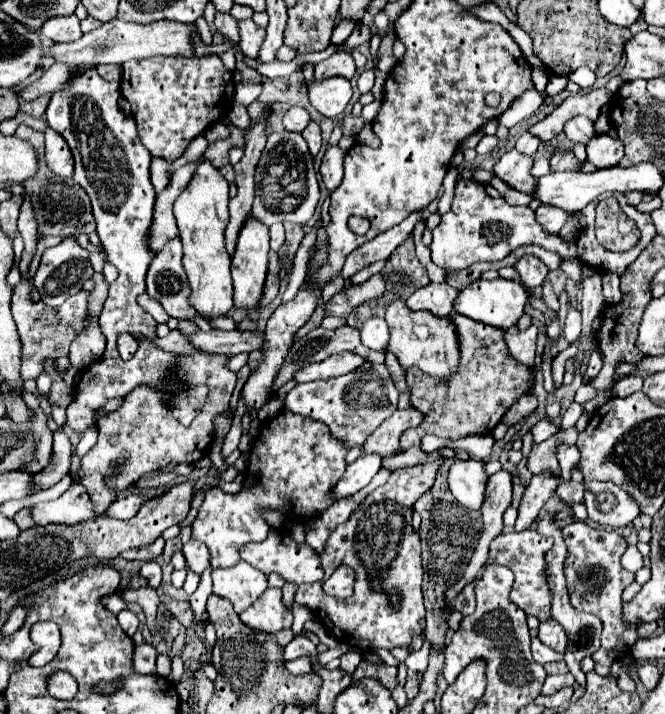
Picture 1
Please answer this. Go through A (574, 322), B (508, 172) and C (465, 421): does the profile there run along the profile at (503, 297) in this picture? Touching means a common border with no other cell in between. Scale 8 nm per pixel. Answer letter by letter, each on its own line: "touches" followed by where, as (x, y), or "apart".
A: apart
B: apart
C: touches (478, 321)

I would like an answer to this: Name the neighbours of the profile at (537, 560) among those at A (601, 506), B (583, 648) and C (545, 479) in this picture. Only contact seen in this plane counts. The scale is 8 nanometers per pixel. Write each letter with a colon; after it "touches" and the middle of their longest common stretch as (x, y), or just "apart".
A: apart
B: touches (545, 567)
C: touches (522, 530)

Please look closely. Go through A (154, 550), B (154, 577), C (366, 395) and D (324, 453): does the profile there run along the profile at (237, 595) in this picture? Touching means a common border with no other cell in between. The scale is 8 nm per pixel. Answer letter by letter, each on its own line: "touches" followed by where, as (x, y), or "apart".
A: apart
B: apart
C: apart
D: touches (227, 567)

